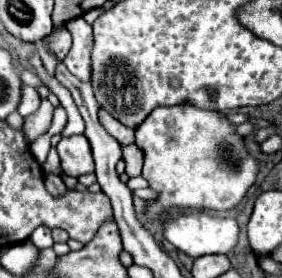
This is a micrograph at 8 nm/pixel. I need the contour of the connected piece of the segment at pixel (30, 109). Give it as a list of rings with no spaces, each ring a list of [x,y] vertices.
[[[23,87],[23,95],[21,95],[21,105],[19,105],[19,113],[21,117],[29,117],[31,113],[35,113],[39,109],[39,95],[35,95],[33,87]]]

